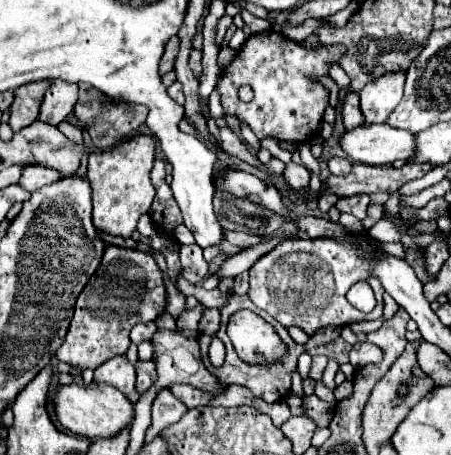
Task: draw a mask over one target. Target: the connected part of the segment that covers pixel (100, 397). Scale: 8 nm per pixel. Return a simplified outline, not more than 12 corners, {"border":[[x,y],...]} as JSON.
{"border":[[105,383],[53,395],[59,423],[79,437],[113,437],[133,403]]}

